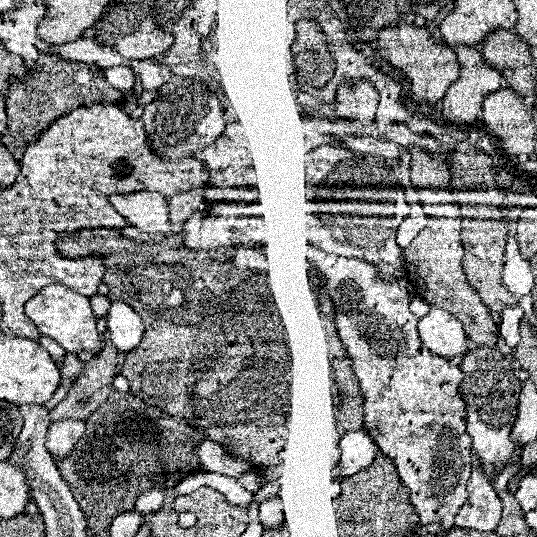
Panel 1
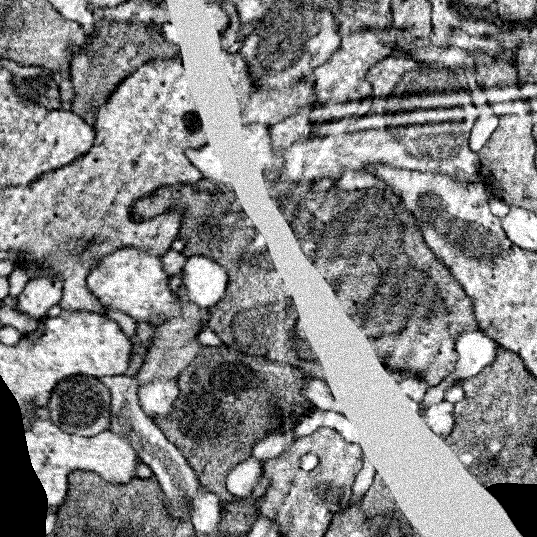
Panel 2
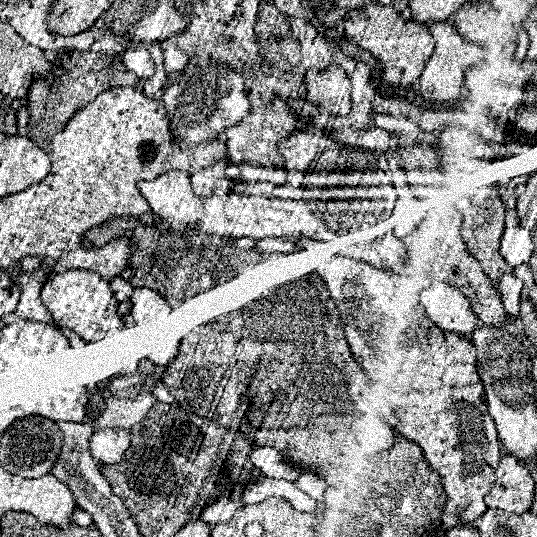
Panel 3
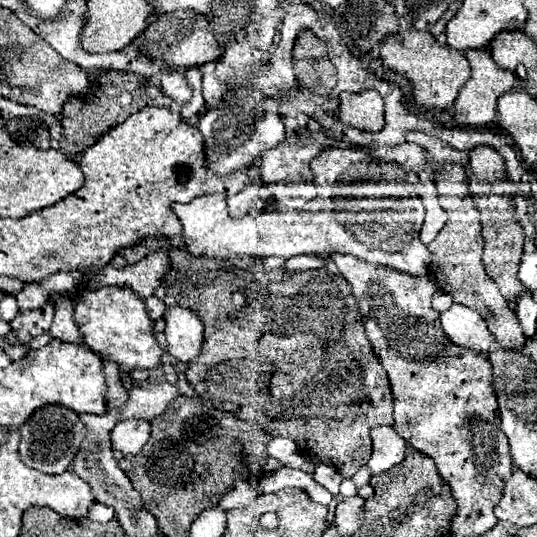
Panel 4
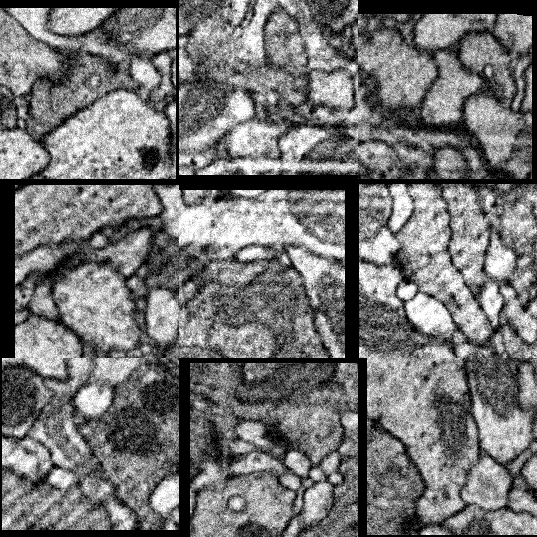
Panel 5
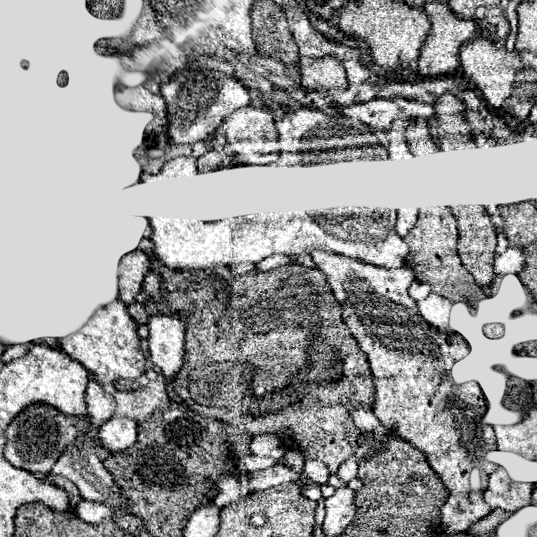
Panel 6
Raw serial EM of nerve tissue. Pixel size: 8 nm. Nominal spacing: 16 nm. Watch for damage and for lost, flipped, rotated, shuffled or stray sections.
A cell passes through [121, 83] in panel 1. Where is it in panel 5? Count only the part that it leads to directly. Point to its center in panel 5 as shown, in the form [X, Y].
[143, 68]

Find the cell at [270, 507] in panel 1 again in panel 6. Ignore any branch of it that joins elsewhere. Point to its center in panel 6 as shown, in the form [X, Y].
[341, 511]

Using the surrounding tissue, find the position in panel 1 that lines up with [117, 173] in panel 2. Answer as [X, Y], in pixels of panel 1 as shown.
[40, 210]

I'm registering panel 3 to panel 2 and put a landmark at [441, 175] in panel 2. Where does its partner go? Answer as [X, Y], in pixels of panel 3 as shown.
[364, 260]

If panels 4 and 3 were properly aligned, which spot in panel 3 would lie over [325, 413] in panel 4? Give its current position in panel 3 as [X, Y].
[306, 421]

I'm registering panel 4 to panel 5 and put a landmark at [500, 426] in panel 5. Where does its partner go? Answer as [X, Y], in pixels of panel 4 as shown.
[531, 441]

